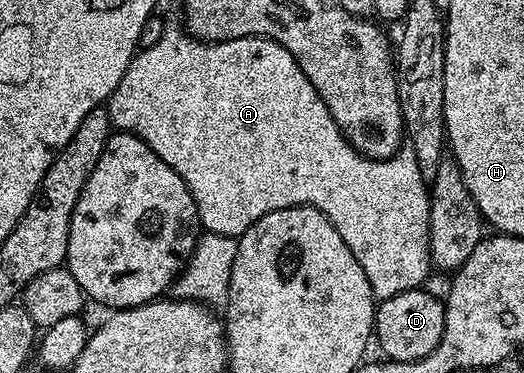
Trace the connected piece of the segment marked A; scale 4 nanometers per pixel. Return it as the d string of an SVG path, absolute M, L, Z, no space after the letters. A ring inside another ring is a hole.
M165 28L158 43L144 49L141 48L132 58L130 67L126 67L126 75L122 75L122 83L118 83L118 87L114 87L114 91L108 97L106 112L109 121L117 130L141 137L150 147L150 151L154 151L154 155L158 155L158 159L162 159L162 163L166 163L174 171L178 171L178 175L186 183L186 187L194 199L204 233L238 239L255 221L262 219L262 215L266 215L270 211L278 211L295 205L309 205L322 211L326 215L326 219L330 219L330 223L336 228L338 235L342 235L346 247L350 247L354 259L358 259L358 263L362 263L362 271L366 271L366 279L370 279L372 296L376 298L377 302L385 301L411 289L421 288L425 284L423 281L428 277L428 269L433 268L432 256L428 253L430 189L418 167L418 159L414 159L411 148L408 147L401 148L399 153L395 153L393 157L387 157L384 161L375 161L374 158L365 157L363 153L359 153L348 142L347 137L338 127L338 123L334 123L326 103L322 103L318 91L314 91L310 79L306 79L302 67L298 67L294 55L290 51L286 51L284 45L271 41L269 37L243 37L233 41L197 41L183 28Z

